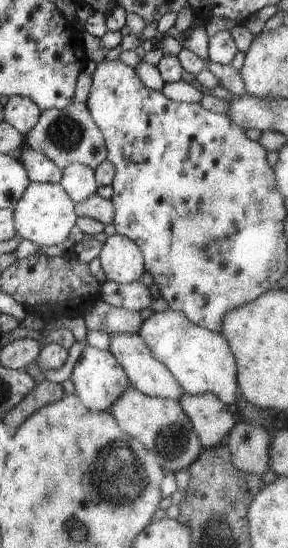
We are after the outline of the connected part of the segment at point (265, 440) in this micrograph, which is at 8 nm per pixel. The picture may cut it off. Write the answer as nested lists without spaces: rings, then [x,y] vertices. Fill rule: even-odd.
[[[237,422],[224,444],[230,450],[232,464],[242,472],[260,477],[270,469],[272,434],[263,427]]]

